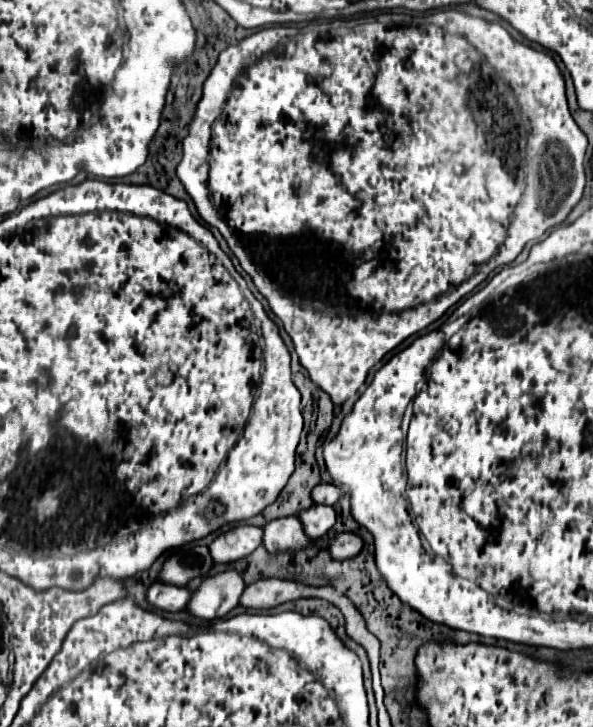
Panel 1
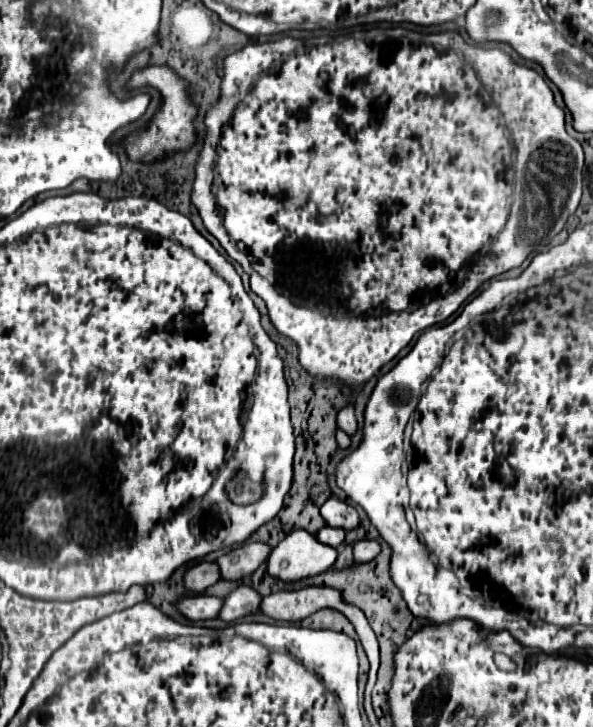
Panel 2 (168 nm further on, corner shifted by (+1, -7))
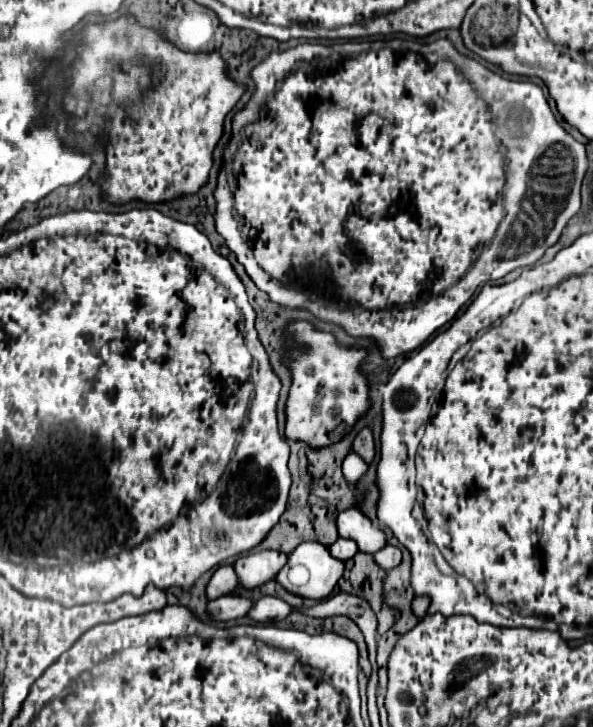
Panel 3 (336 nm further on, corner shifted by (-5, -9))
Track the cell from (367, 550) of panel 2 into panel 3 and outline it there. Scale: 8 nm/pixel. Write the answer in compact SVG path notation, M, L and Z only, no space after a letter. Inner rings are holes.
M386 545L384 549L380 549L380 553L374 555L374 561L376 561L382 569L390 571L390 569L394 569L394 567L400 565L400 561L402 561L402 553L400 553L398 547Z

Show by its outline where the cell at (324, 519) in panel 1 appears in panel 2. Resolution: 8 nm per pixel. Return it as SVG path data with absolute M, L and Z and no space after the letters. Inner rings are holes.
M324 525L322 529L318 529L318 533L316 533L316 539L320 541L320 543L324 543L324 545L330 545L330 547L338 547L342 541L344 541L344 529L340 529L340 527L328 527L328 525Z

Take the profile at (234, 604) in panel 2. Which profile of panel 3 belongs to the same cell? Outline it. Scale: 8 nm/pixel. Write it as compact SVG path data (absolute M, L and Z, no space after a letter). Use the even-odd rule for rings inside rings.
M262 597L254 603L250 617L258 623L266 623L266 621L282 621L292 613L292 607L278 599L278 597Z

